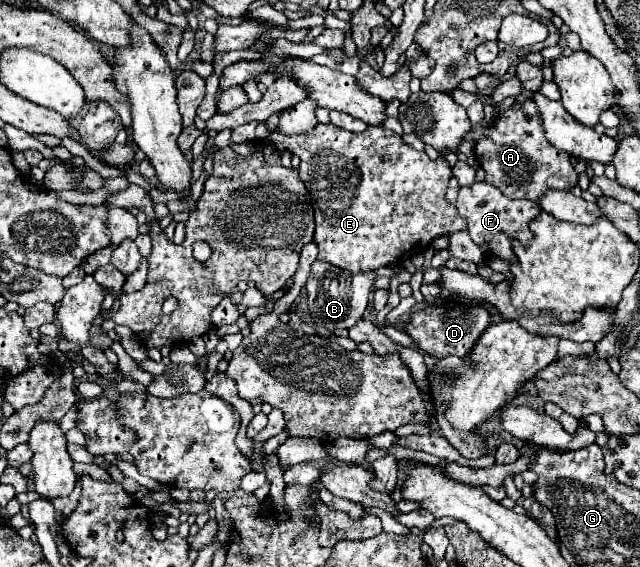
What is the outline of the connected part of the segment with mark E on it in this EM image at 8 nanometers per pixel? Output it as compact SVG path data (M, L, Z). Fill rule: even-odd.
M318 124L304 134L270 134L268 140L280 150L292 150L302 160L298 172L312 196L312 208L316 216L314 242L318 246L318 260L334 264L336 268L348 270L352 274L362 270L376 270L422 254L438 236L450 236L466 230L466 220L458 216L456 206L446 202L446 190L452 178L448 160L430 160L426 152L414 150L392 130L368 126L364 132L354 134L336 128L334 124Z

